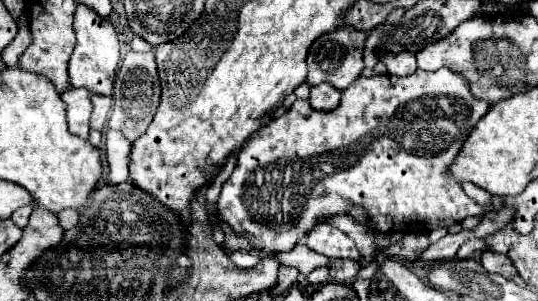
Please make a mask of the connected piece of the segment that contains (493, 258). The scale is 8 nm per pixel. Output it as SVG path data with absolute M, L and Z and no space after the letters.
M486 251L486 253L482 253L480 261L482 261L482 267L488 273L498 273L498 275L504 275L506 279L516 279L518 277L518 271L516 271L514 263L508 257L504 257L504 255Z

